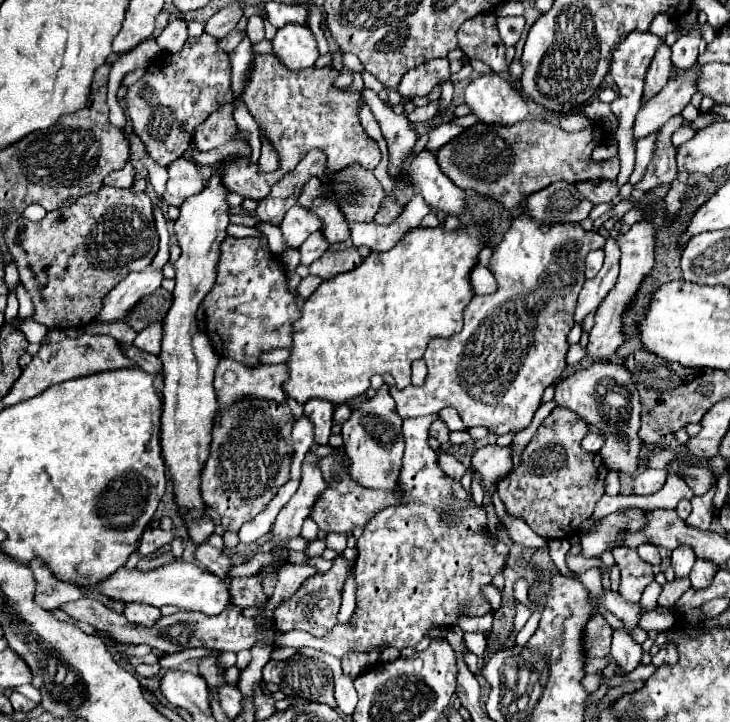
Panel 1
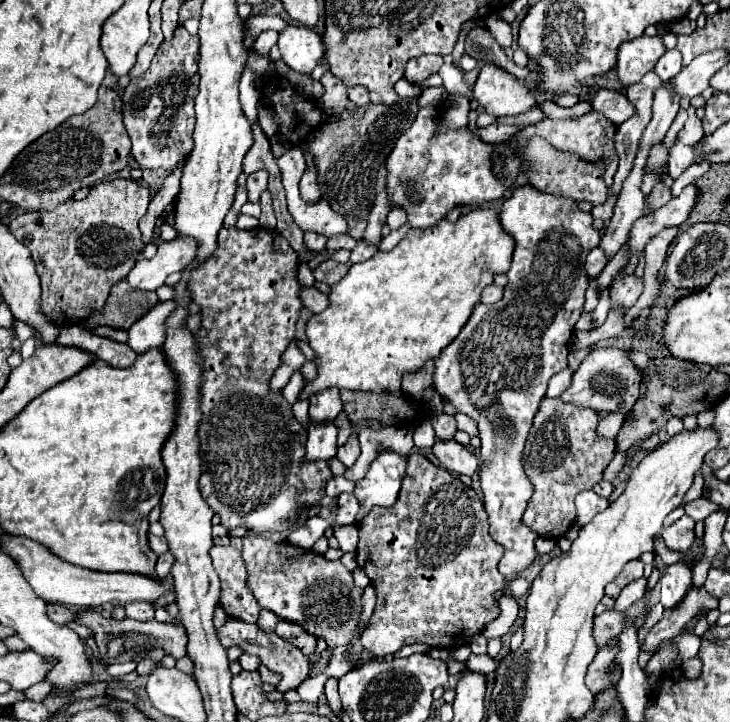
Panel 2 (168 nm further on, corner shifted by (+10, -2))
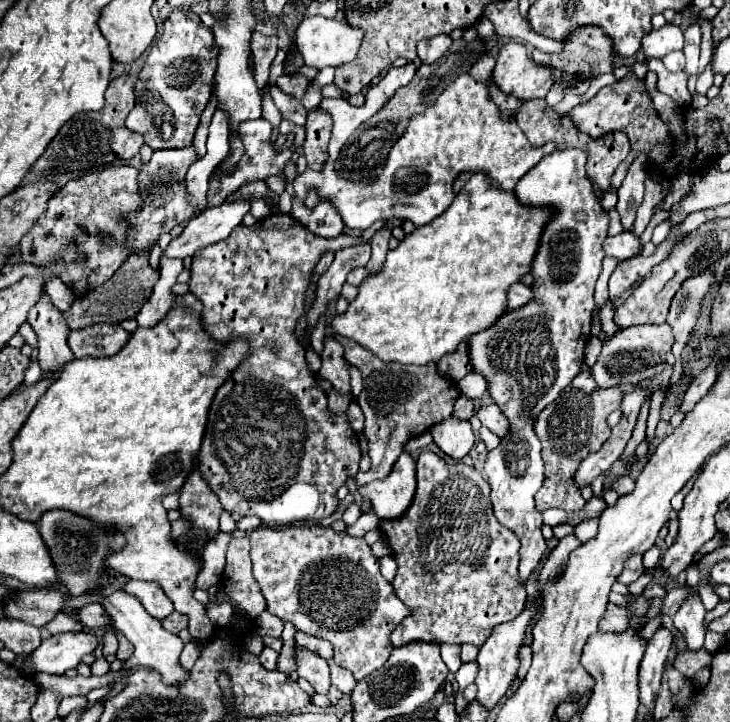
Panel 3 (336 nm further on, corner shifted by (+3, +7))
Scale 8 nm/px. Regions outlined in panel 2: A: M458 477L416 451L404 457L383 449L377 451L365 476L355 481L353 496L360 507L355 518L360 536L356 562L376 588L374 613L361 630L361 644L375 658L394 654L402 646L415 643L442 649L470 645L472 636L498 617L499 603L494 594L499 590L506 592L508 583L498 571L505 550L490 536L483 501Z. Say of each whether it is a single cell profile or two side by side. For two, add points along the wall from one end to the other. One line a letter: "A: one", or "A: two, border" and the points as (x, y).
A: two, border (406, 457), (405, 473), (401, 479), (399, 492), (393, 504), (374, 506), (357, 524)

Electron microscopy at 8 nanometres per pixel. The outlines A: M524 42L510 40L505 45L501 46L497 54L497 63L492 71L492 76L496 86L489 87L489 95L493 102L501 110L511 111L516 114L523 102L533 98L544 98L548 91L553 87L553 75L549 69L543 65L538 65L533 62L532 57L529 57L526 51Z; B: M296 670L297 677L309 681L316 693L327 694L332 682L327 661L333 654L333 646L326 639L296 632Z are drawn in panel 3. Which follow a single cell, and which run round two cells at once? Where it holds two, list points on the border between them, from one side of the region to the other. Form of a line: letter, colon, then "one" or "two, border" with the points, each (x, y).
A: two, border (496, 86), (506, 94), (513, 94), (523, 101)
B: two, border (296, 646), (306, 648), (327, 660)

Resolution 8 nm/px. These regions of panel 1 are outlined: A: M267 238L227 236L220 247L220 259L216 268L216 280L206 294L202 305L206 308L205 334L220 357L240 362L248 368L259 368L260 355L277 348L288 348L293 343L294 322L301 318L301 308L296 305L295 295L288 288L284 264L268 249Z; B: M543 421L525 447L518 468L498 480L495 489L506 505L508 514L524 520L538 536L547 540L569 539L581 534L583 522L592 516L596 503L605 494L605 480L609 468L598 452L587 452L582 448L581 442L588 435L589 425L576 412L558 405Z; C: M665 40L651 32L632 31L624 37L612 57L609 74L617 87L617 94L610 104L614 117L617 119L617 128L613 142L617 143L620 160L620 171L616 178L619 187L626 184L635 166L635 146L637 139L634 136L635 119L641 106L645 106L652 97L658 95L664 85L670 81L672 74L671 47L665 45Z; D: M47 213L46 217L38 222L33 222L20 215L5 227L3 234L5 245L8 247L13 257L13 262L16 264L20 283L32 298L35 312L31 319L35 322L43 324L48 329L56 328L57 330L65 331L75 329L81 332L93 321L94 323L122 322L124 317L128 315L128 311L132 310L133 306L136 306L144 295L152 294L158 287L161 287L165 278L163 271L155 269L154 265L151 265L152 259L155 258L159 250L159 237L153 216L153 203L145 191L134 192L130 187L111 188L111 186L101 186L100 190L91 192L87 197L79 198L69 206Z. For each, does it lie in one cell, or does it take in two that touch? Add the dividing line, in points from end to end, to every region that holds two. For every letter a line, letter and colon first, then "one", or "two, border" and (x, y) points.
A: one
B: one
C: two, border (664, 45), (655, 52), (646, 70), (640, 101), (641, 105)
D: two, border (150, 265), (128, 273), (103, 298), (99, 312), (93, 320)

